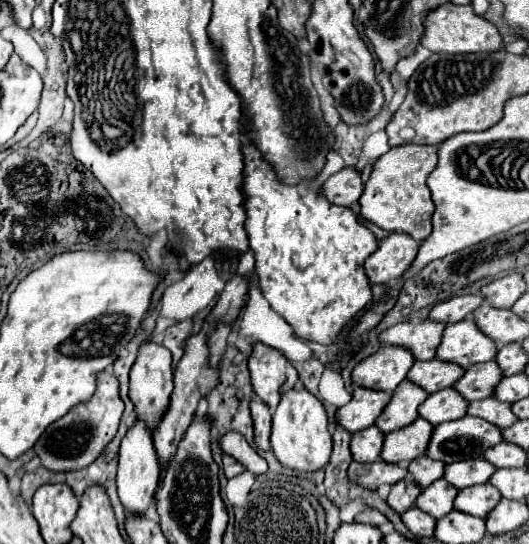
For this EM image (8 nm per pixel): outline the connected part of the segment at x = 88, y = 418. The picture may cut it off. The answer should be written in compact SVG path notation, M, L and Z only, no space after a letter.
M103 371L97 377L97 391L93 393L93 397L85 403L75 405L75 409L71 409L59 421L51 423L43 437L39 437L39 441L35 443L35 451L41 463L51 471L75 471L91 465L115 437L121 415L123 401L119 397L119 381L113 373Z

